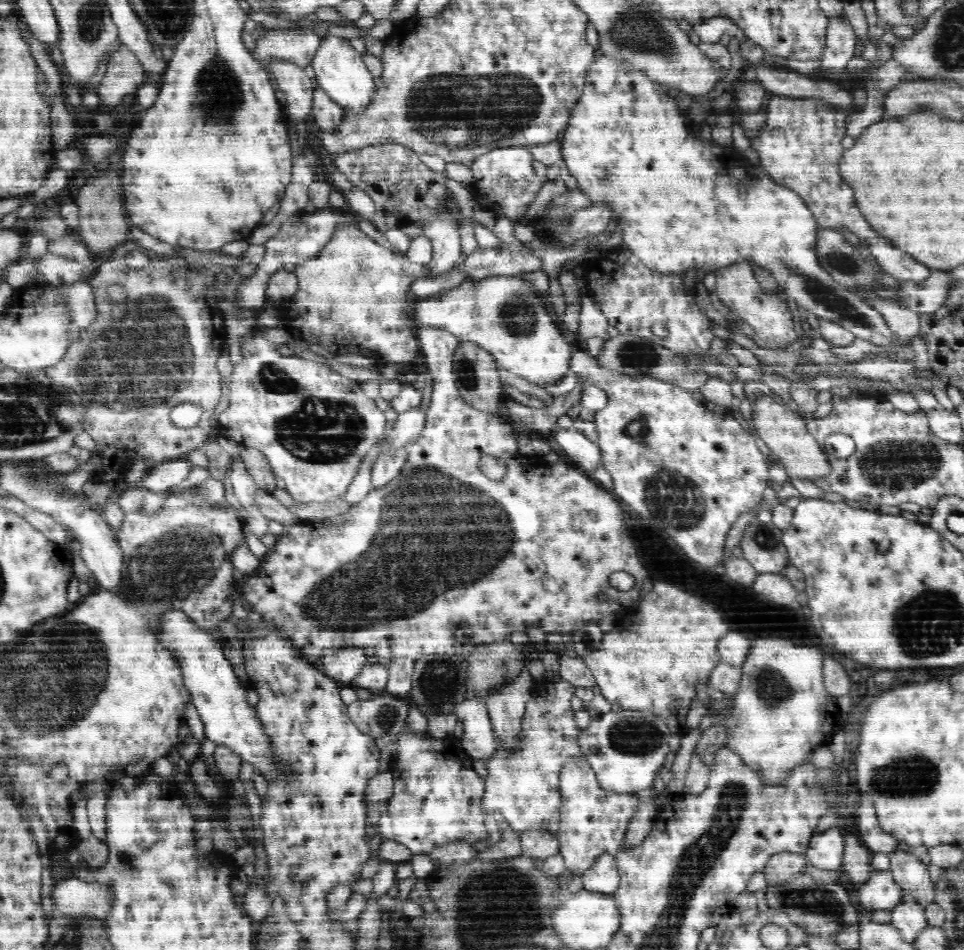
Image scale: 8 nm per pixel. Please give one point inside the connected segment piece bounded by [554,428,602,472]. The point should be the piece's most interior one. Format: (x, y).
(579, 448)

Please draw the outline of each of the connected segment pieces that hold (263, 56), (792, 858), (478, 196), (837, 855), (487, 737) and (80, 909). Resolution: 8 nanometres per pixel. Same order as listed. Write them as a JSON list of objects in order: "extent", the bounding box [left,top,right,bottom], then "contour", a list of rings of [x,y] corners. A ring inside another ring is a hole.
[{"extent":[252,29,328,71],"contour":[[[310,29],[310,31],[295,31],[292,30],[272,30],[268,31],[268,34],[258,35],[256,40],[256,48],[252,50],[252,56],[254,59],[257,59],[262,65],[268,68],[270,71],[270,66],[273,64],[273,61],[291,61],[292,63],[304,68],[311,64],[318,48],[320,48],[324,38],[328,34],[318,35],[316,30]]]},{"extent":[763,853,806,884],"contour":[[[778,853],[770,856],[770,860],[763,867],[768,884],[783,883],[804,873],[806,858],[800,853]]]},{"extent":[471,147,548,220],"contour":[[[528,147],[494,148],[476,155],[472,161],[474,161],[472,172],[474,172],[477,187],[472,188],[471,191],[478,205],[508,220],[523,219],[528,204],[534,200],[537,192],[548,181],[547,166],[534,159]]]},{"extent":[804,826,845,870],"contour":[[[838,826],[811,836],[804,852],[810,864],[820,870],[835,870],[844,860],[845,839]]]},{"extent":[454,697,498,769],"contour":[[[474,697],[456,702],[454,714],[462,722],[464,752],[478,758],[478,767],[484,769],[485,761],[493,756],[498,746],[485,701]]]},{"extent":[51,877,111,919],"contour":[[[78,877],[58,880],[51,896],[54,905],[70,915],[86,914],[102,919],[111,907],[111,896],[105,884],[84,882]]]}]

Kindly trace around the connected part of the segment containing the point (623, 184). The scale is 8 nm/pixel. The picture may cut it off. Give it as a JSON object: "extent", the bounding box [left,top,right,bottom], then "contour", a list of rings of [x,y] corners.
{"extent":[558,48,916,364],"contour":[[[602,48],[595,50],[595,58],[588,68],[588,74],[583,86],[583,93],[581,98],[572,110],[571,118],[567,124],[566,130],[560,136],[558,144],[562,147],[562,158],[568,170],[572,174],[578,176],[578,190],[582,192],[583,196],[590,197],[590,201],[595,203],[608,203],[614,206],[614,212],[622,218],[620,228],[622,228],[622,236],[624,236],[624,244],[626,248],[632,248],[642,264],[646,265],[650,270],[656,270],[659,273],[670,274],[670,272],[686,272],[690,268],[700,268],[701,270],[708,270],[708,268],[725,268],[725,266],[736,263],[736,260],[752,260],[754,264],[766,268],[768,272],[774,276],[779,284],[779,288],[784,288],[783,292],[790,298],[796,301],[797,306],[813,315],[814,319],[825,319],[836,324],[842,325],[848,332],[851,332],[855,338],[871,342],[878,348],[888,348],[893,350],[893,355],[890,359],[905,360],[910,364],[914,364],[916,358],[916,350],[908,348],[910,344],[896,347],[896,336],[886,324],[882,314],[876,311],[873,307],[868,305],[866,301],[856,297],[854,292],[849,292],[846,287],[843,287],[837,279],[830,276],[829,271],[826,271],[821,266],[820,260],[817,258],[817,230],[820,228],[817,225],[817,219],[813,215],[813,211],[809,209],[808,203],[804,201],[797,191],[792,188],[778,184],[777,180],[770,179],[766,175],[766,170],[762,168],[754,168],[752,164],[748,164],[748,159],[744,154],[736,152],[734,148],[724,148],[718,146],[714,142],[698,142],[692,134],[692,130],[686,126],[684,116],[680,114],[676,102],[672,98],[666,96],[668,88],[664,88],[664,84],[655,82],[649,74],[645,74],[641,68],[633,66],[627,60],[619,60],[613,56],[607,56],[602,52]]]}

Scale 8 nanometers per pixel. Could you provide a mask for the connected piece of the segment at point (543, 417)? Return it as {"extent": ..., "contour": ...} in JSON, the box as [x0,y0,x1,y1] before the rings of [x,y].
{"extent":[504,381,588,438],"contour":[[[583,381],[572,392],[554,398],[552,406],[548,406],[548,408],[534,410],[534,408],[528,408],[528,406],[516,404],[514,400],[506,400],[506,406],[510,406],[510,410],[506,410],[504,418],[510,418],[510,422],[514,422],[514,426],[518,426],[518,430],[524,430],[524,428],[530,430],[534,438],[546,436],[546,434],[550,434],[550,430],[556,424],[556,420],[560,416],[564,416],[568,412],[568,408],[576,404],[586,384],[588,383]]]}

